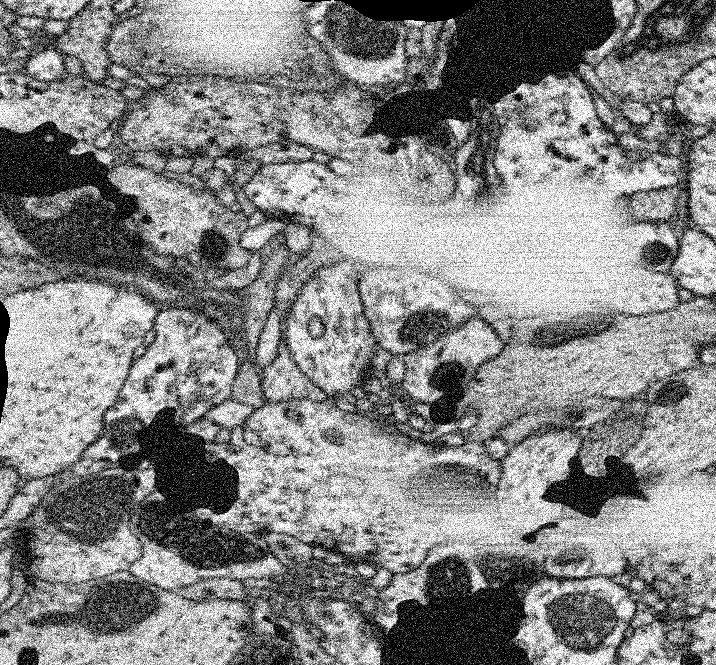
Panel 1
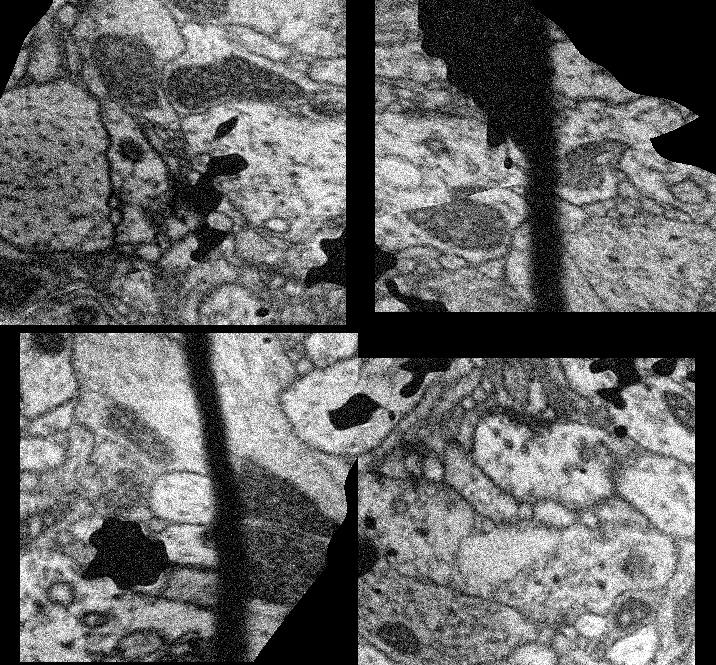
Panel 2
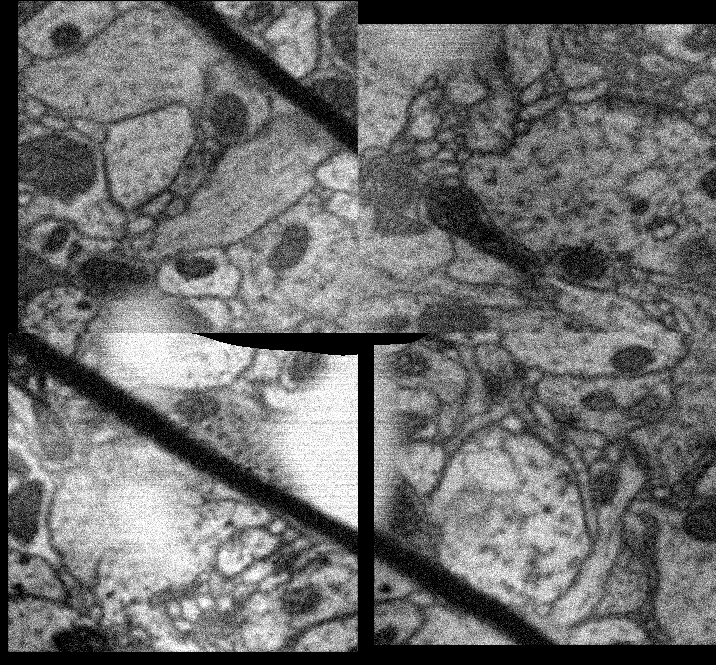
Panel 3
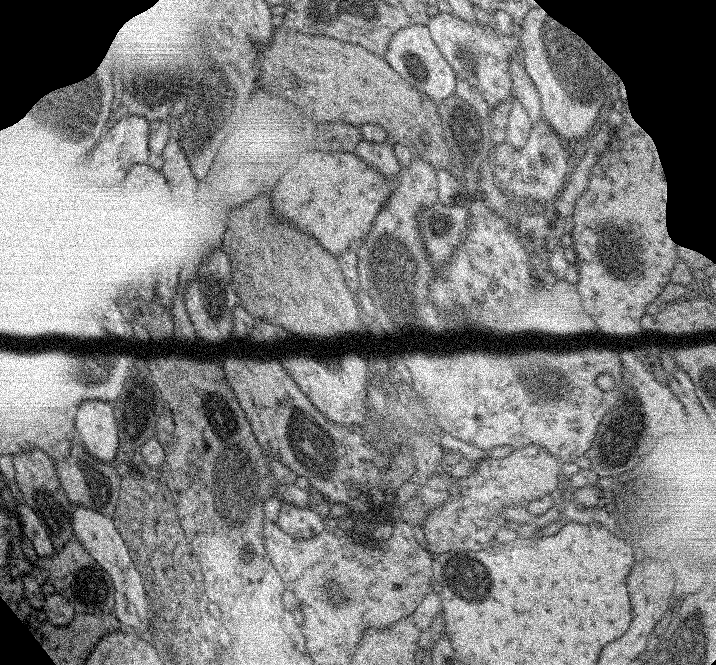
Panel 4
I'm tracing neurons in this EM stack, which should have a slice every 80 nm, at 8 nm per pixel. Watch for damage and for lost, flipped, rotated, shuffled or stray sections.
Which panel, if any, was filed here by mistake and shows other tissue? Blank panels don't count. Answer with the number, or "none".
none

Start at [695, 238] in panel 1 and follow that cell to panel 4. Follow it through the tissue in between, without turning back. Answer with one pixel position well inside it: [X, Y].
[125, 145]

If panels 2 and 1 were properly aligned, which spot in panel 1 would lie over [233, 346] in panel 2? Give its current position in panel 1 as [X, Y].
[671, 453]

